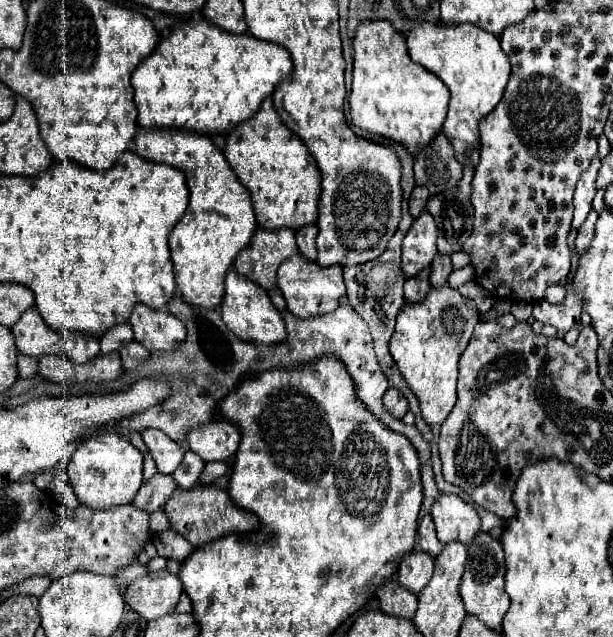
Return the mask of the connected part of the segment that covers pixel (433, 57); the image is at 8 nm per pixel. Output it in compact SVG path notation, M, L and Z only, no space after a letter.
M424 24L406 36L406 44L410 58L436 74L452 94L448 116L444 122L444 134L452 142L454 152L468 154L476 146L480 148L478 124L502 100L510 76L510 62L500 48L500 40L492 38L492 34L484 34L484 30L480 30L478 26Z

